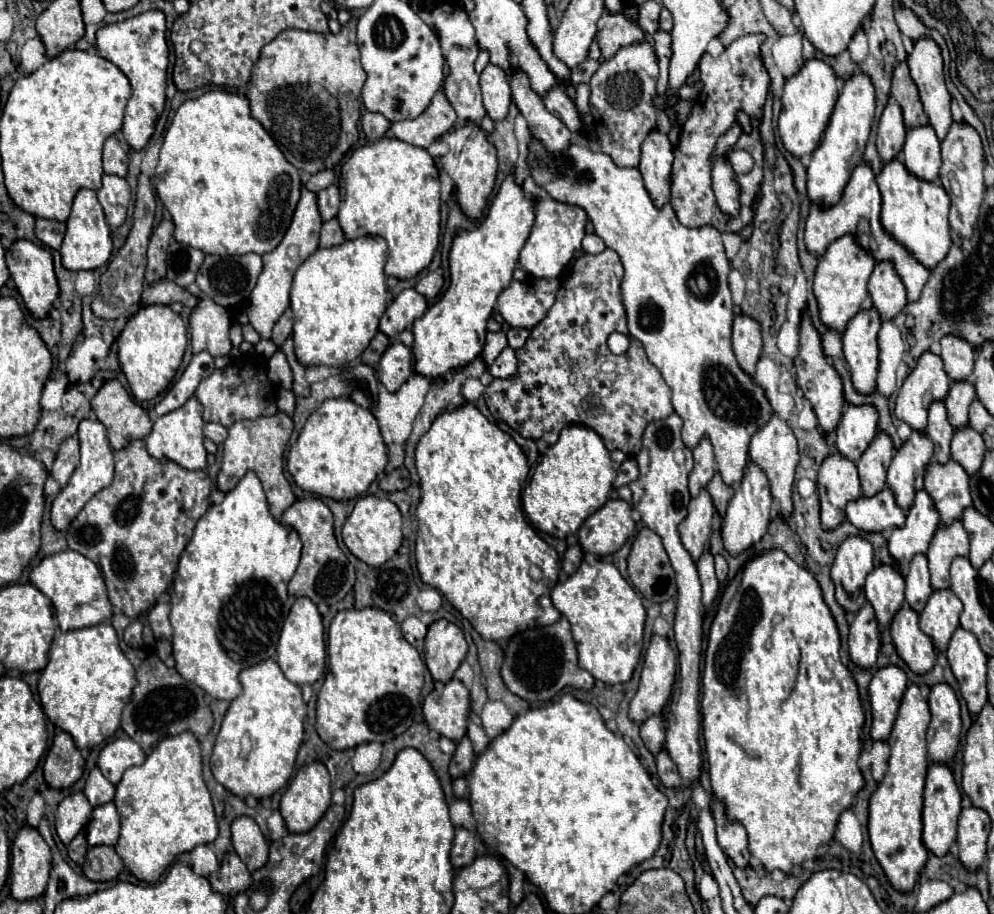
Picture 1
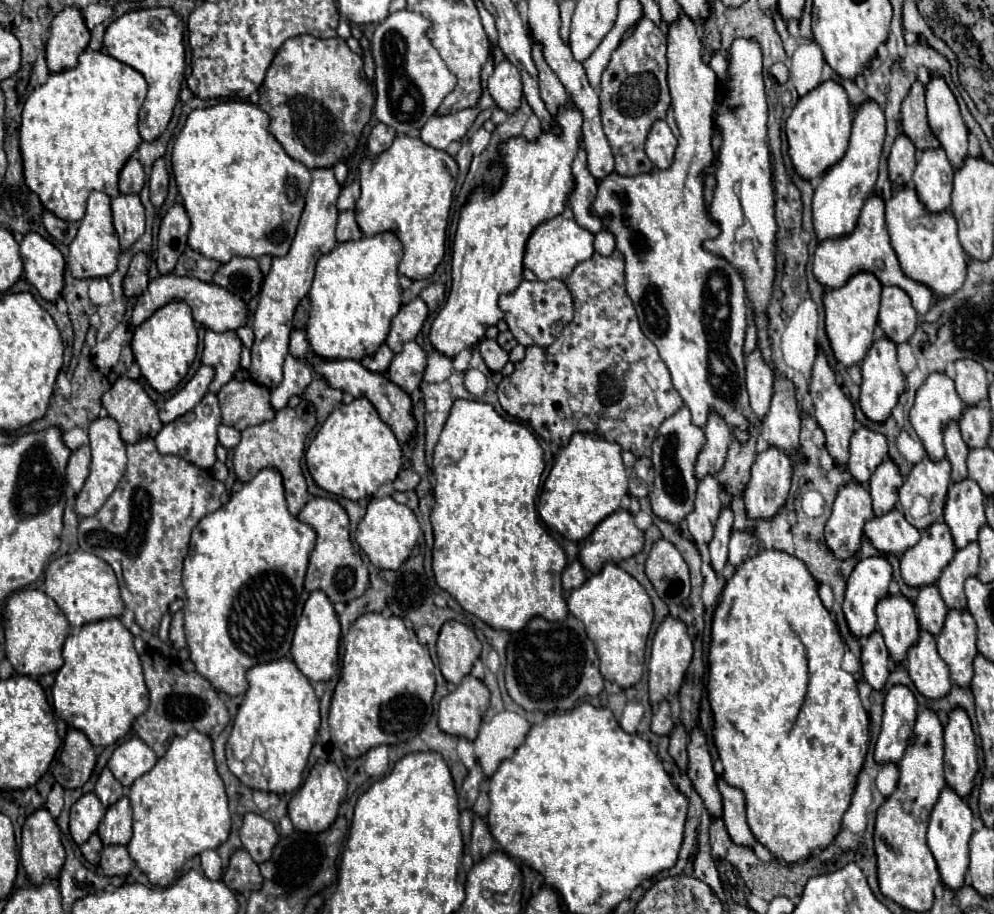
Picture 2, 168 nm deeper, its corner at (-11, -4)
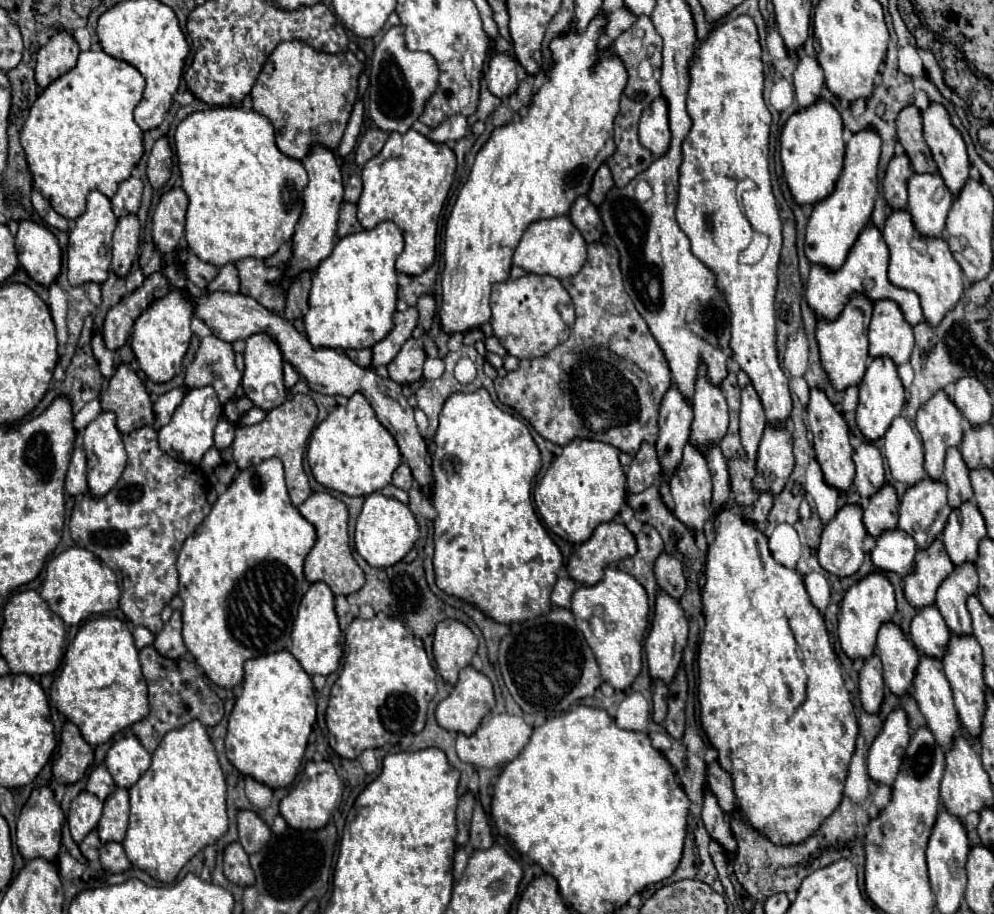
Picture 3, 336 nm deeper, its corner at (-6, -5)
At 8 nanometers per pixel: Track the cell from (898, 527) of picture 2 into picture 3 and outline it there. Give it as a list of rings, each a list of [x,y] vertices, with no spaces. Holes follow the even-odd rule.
[[[902,529],[882,531],[876,537],[876,547],[870,553],[872,563],[880,571],[894,571],[898,575],[910,573],[914,565],[914,555],[916,555],[916,543]]]

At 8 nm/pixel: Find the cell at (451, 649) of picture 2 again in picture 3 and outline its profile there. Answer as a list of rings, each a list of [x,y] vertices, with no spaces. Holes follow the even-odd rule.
[[[444,619],[436,625],[434,661],[446,683],[454,685],[458,681],[458,673],[470,665],[476,649],[478,639],[464,623],[456,619]]]

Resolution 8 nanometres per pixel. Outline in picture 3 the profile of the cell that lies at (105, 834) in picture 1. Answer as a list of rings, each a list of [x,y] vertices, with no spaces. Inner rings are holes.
[[[116,789],[106,801],[104,801],[104,813],[100,817],[100,823],[96,827],[100,841],[116,841],[122,843],[126,837],[128,829],[128,791],[126,789]]]

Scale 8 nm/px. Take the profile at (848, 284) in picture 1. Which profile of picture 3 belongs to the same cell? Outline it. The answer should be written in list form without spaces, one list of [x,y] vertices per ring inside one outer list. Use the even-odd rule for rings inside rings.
[[[854,293],[850,297],[850,301],[844,305],[842,313],[834,321],[828,321],[824,317],[818,319],[816,339],[820,345],[820,361],[822,361],[824,371],[828,373],[834,389],[846,389],[848,385],[858,385],[864,377],[866,361],[868,361],[870,315],[872,315],[872,301],[862,293]]]

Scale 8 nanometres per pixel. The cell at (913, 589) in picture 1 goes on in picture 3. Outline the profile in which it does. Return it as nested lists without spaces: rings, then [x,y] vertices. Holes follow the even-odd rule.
[[[926,605],[916,613],[910,625],[910,637],[920,653],[942,659],[946,641],[950,639],[950,629],[936,605]]]

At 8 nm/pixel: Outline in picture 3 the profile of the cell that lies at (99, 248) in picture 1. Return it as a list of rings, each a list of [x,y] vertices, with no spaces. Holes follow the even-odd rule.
[[[100,191],[88,195],[88,205],[84,215],[76,219],[76,227],[70,231],[68,243],[68,281],[70,285],[84,283],[104,283],[108,279],[108,267],[112,261],[112,231],[116,225],[116,215],[110,209],[110,199]]]

